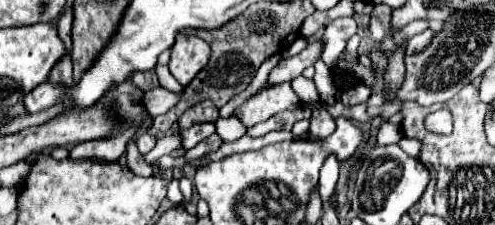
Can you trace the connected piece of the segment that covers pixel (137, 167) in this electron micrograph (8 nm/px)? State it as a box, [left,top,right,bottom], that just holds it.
[126,139,156,175]

